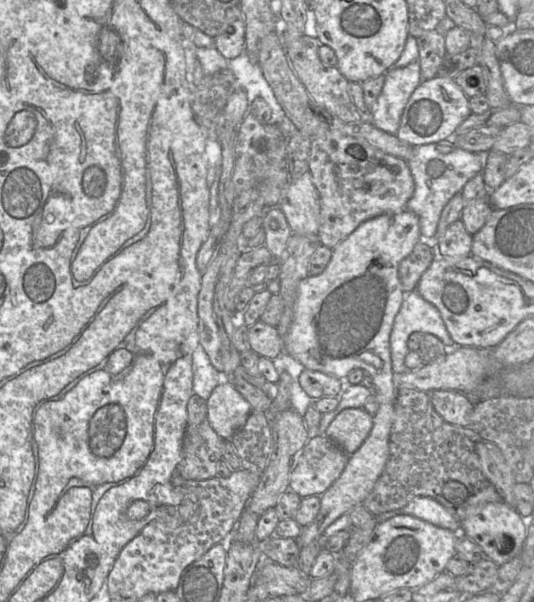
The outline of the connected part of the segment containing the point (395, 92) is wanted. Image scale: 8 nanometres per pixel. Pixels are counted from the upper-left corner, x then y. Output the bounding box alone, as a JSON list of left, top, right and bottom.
[368,60,422,135]

